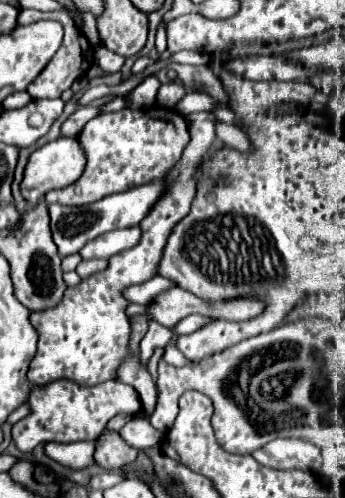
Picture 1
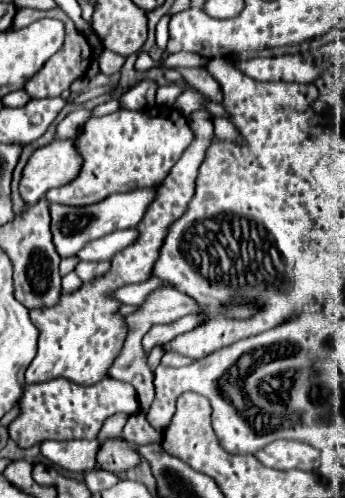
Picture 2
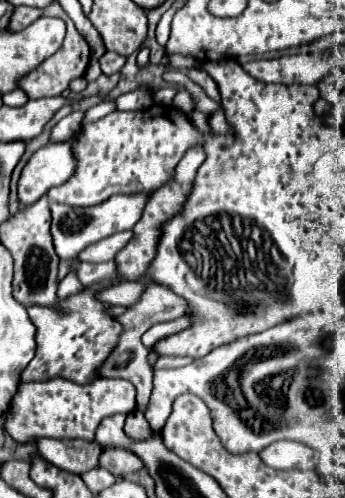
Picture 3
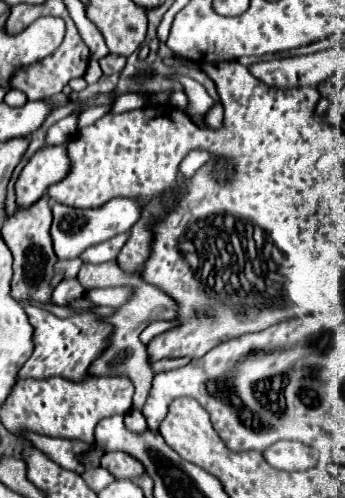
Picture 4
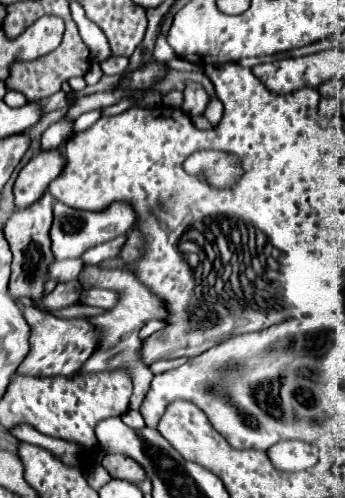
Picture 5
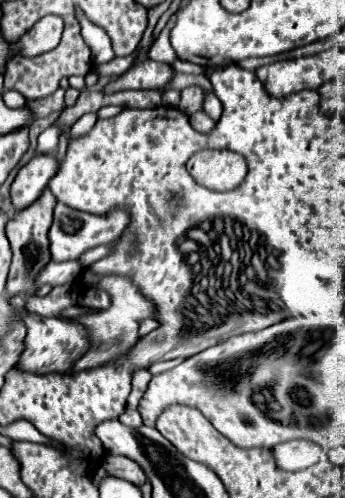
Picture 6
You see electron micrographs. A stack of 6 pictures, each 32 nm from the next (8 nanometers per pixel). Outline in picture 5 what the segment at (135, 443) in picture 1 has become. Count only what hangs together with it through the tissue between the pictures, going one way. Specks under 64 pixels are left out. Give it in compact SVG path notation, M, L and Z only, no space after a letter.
M128 410L121 416L122 421L133 430L140 430L145 426L144 419L138 410Z

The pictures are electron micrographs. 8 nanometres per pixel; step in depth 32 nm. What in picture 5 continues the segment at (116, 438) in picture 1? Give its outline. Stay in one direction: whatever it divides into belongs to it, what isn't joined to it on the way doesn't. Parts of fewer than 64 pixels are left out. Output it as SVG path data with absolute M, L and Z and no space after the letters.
M106 454L102 458L102 466L108 470L108 474L112 478L120 478L120 480L128 480L128 482L142 482L146 478L146 472L142 470L142 466L138 462L134 462L128 456L122 454Z

